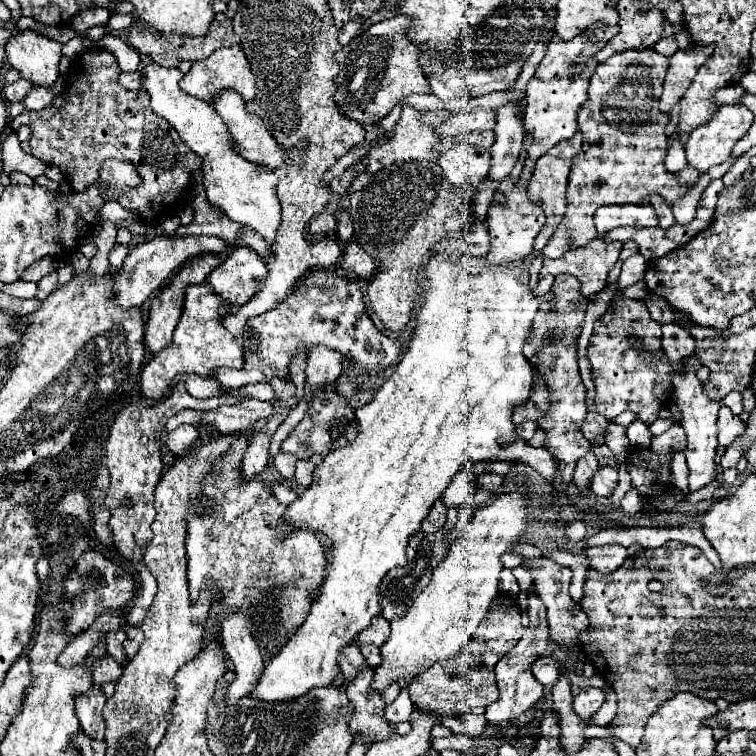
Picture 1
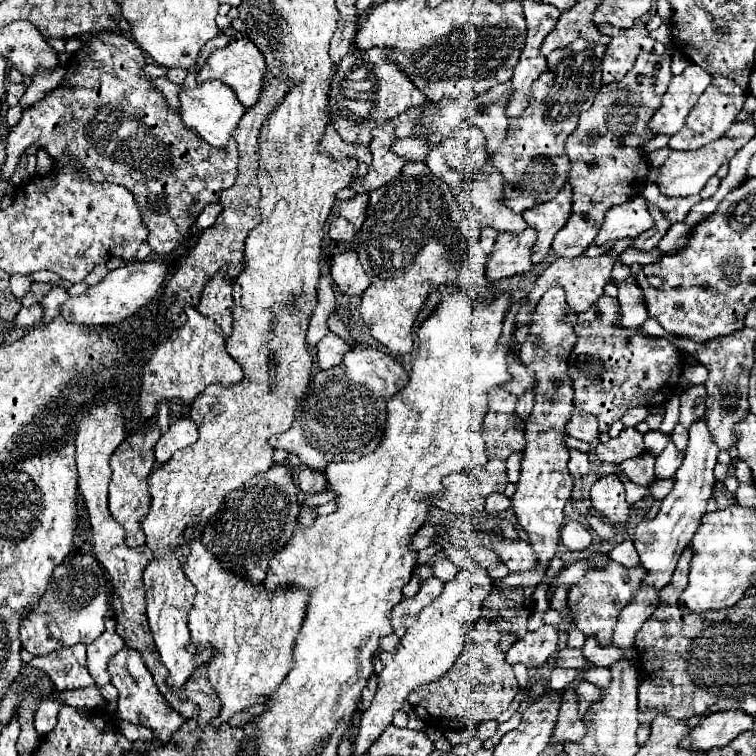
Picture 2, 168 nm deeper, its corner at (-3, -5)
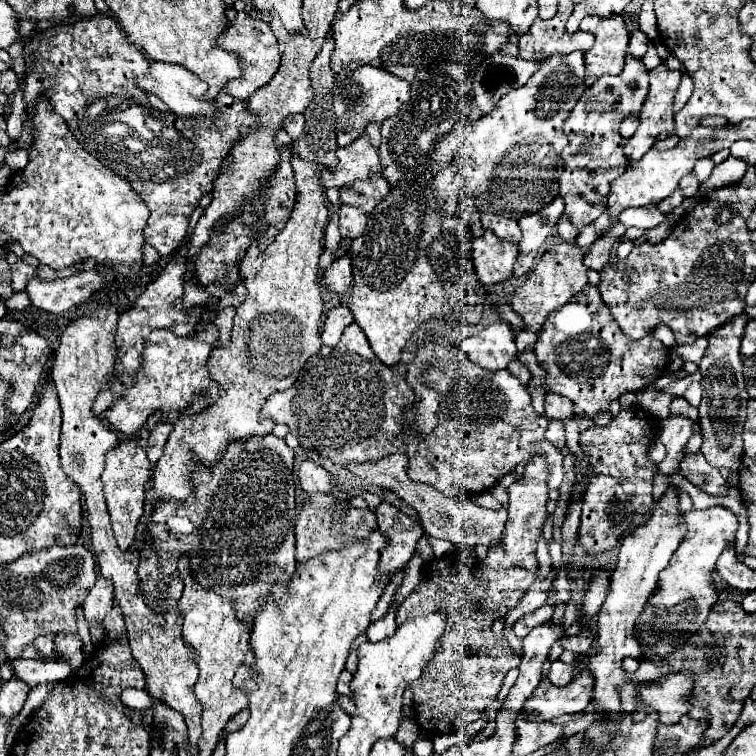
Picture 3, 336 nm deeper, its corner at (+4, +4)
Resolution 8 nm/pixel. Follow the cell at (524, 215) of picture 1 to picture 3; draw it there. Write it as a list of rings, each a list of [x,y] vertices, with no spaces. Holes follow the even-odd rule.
[[[484,230],[480,238],[472,240],[474,270],[484,286],[494,286],[508,280],[516,256],[518,256],[518,246],[500,240],[492,230]]]

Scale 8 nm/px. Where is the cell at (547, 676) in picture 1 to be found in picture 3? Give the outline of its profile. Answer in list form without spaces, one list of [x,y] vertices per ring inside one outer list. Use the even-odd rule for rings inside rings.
[[[554,660],[554,662],[552,662],[552,666],[550,666],[550,676],[548,676],[550,684],[554,684],[554,686],[558,686],[558,688],[564,688],[564,686],[570,684],[572,676],[574,676],[574,668],[572,668],[572,666],[568,666],[568,664],[560,662],[560,660]]]

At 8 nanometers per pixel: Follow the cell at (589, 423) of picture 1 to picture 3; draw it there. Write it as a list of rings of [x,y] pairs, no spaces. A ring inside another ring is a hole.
[[[546,394],[544,398],[544,414],[546,418],[554,418],[554,420],[566,420],[566,418],[572,418],[574,412],[572,412],[572,402],[568,398],[562,398],[560,394]]]

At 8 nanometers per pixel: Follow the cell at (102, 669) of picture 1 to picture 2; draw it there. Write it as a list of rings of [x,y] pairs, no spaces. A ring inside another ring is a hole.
[[[109,615],[105,619],[105,633],[97,637],[91,645],[87,645],[87,667],[91,677],[95,679],[97,687],[103,687],[105,683],[111,681],[111,675],[107,671],[107,663],[113,659],[117,651],[125,647],[123,639],[115,631],[115,619]]]

